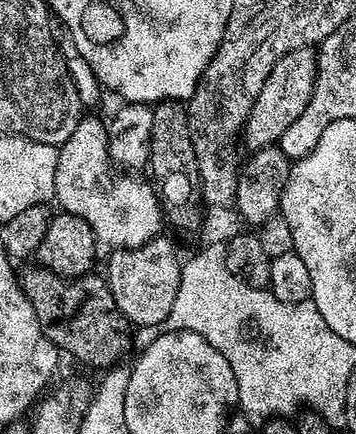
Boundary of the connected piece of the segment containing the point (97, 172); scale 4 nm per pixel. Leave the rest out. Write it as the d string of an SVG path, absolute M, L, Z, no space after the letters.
M85 116L76 127L75 134L60 145L53 195L64 211L78 215L90 224L102 245L110 244L113 250L138 248L162 235L163 209L154 185L137 176L140 175L126 174L115 167L109 152L106 123Z

